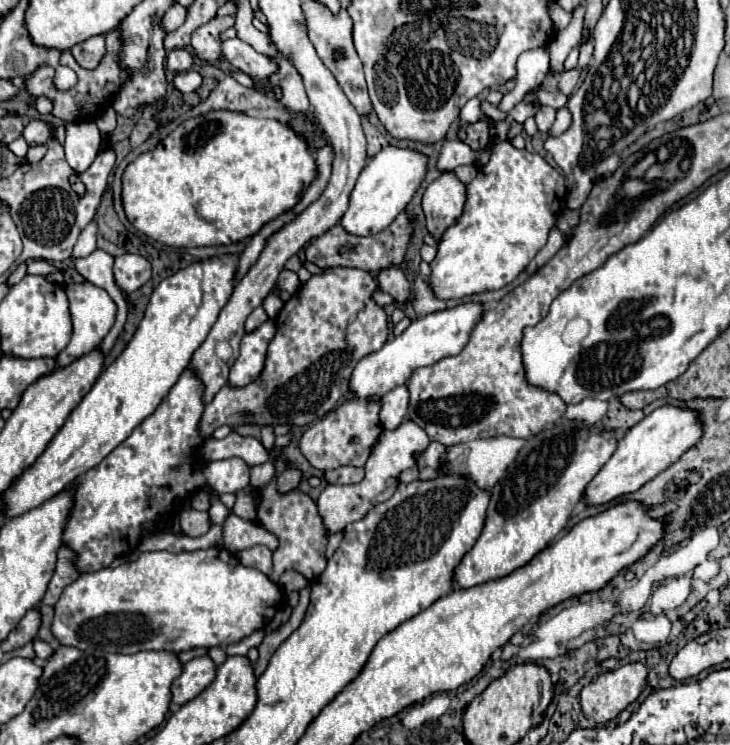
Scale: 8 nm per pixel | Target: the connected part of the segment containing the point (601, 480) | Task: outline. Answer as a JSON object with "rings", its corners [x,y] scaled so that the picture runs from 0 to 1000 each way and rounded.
{"rings":[[[905,545],[884,558],[875,569],[862,574],[862,580],[848,591],[845,604],[834,615],[834,620],[821,631],[821,636],[804,652],[804,671],[807,677],[832,677],[837,671],[853,668],[870,658],[875,658],[884,647],[905,636],[922,620],[933,615],[936,607],[949,601],[963,585],[960,558],[955,550],[947,548],[927,548],[927,545]]]}

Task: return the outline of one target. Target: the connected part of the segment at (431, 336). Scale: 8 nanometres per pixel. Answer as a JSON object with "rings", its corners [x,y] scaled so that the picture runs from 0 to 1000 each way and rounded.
{"rings":[[[637,405],[637,408],[626,408],[621,413],[612,413],[612,416],[601,416],[601,419],[568,427],[555,446],[549,446],[538,456],[527,459],[527,464],[522,470],[500,478],[486,491],[484,505],[481,505],[481,526],[486,532],[514,537],[514,534],[530,529],[533,523],[538,523],[541,518],[555,515],[560,502],[566,502],[566,497],[571,497],[574,491],[590,491],[612,478],[629,475],[637,467],[637,462],[642,459],[642,451],[645,451],[651,435],[659,430],[659,421],[662,421],[659,408]]]}

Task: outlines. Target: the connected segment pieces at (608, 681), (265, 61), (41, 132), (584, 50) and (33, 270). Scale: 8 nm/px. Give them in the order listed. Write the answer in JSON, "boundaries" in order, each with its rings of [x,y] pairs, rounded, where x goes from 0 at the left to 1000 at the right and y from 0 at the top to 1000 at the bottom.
{"boundaries":[[[[864,889],[845,899],[829,902],[823,907],[818,907],[812,915],[807,915],[804,921],[799,921],[799,926],[793,932],[796,953],[807,966],[815,966],[821,972],[840,966],[840,964],[845,964],[848,956],[853,956],[864,942],[873,940],[873,934],[878,932],[884,918],[886,918],[886,897],[878,889]]],[[[327,51],[305,56],[305,75],[330,97],[352,105],[352,113],[363,110],[363,105],[368,105],[368,99],[374,97],[374,83],[368,83],[368,78],[349,70],[341,59],[336,59]]],[[[45,161],[34,169],[32,174],[32,185],[37,188],[40,196],[53,196],[62,193],[67,185],[67,169],[59,161]]],[[[804,54],[804,56],[793,59],[793,91],[804,89],[810,83],[810,78],[812,78],[812,56]]],[[[42,349],[40,352],[40,360],[37,360],[40,368],[53,368],[53,370],[64,370],[64,368],[73,368],[73,365],[81,365],[81,360],[75,360],[73,354],[62,352],[62,349]]]]}

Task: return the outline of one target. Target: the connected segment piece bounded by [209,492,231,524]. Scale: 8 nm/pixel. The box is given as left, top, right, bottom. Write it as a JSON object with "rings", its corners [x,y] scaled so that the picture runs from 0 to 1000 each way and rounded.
{"rings":[[[289,660],[292,671],[289,671],[289,682],[286,682],[286,693],[289,693],[289,703],[305,703],[308,695],[316,690],[316,685],[311,679],[305,679],[300,671],[297,671],[297,663]]]}

